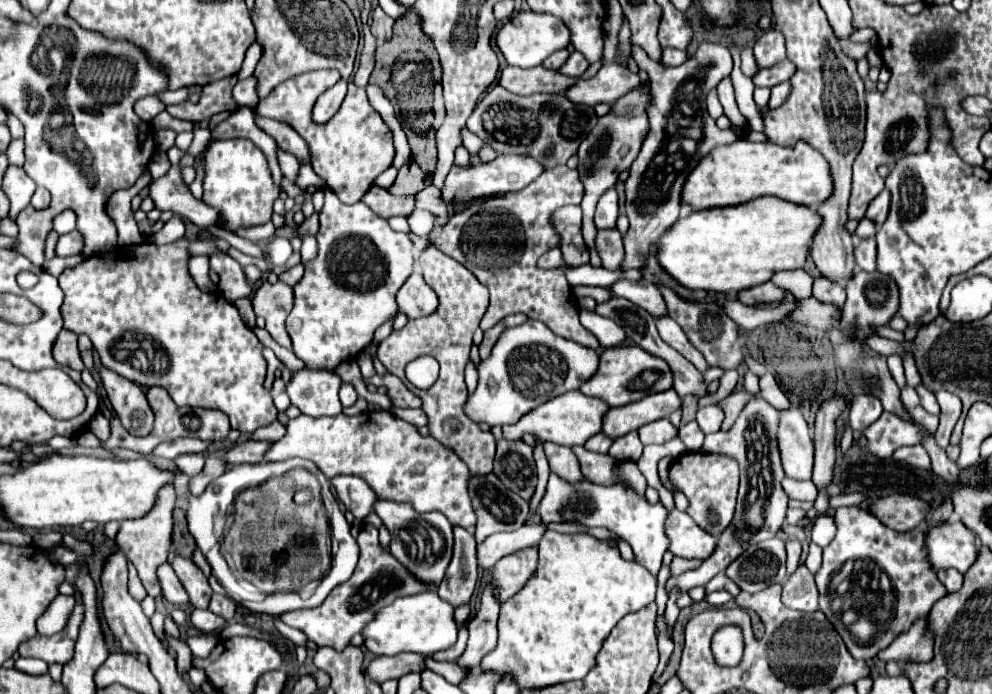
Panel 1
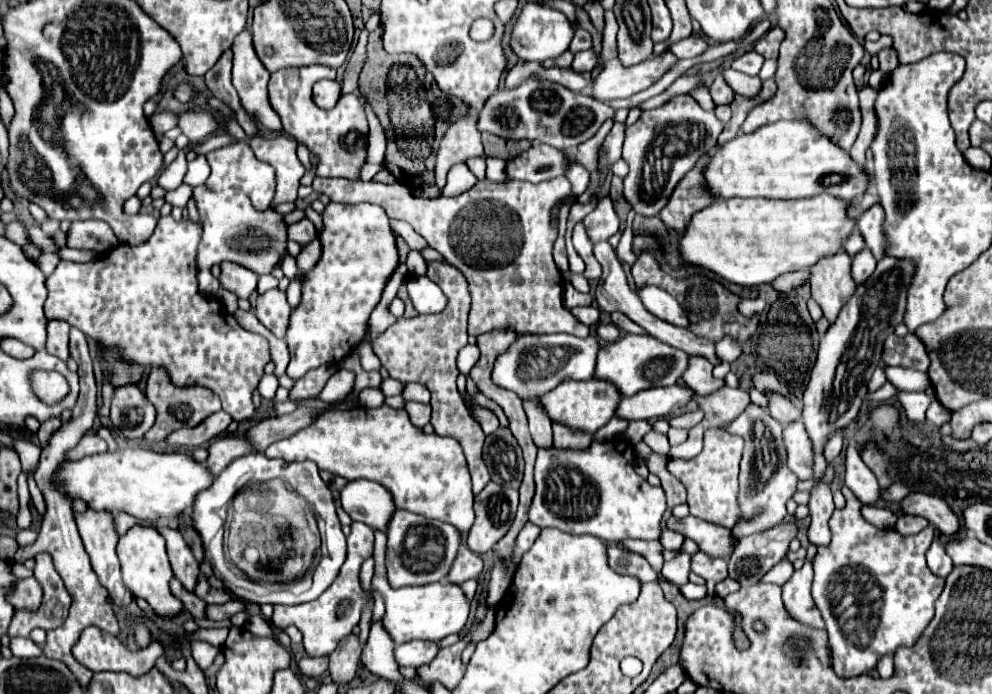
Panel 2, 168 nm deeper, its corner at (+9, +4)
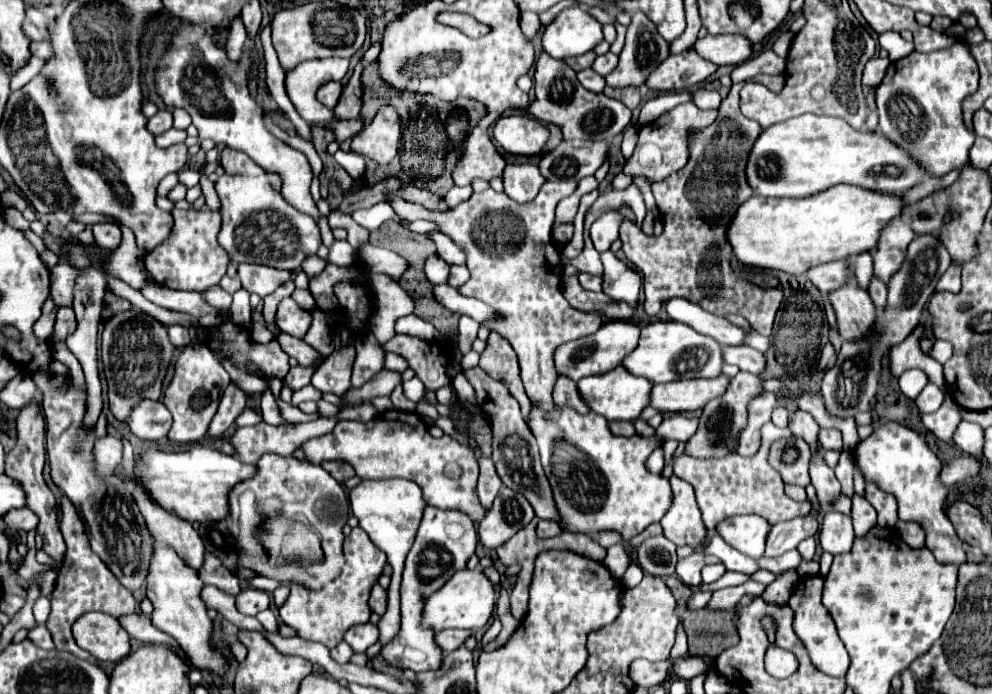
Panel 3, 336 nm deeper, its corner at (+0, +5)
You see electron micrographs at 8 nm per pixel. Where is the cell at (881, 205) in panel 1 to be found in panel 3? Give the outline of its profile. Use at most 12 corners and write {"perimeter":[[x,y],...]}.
{"perimeter":[[893,218],[877,242],[875,276],[887,282],[915,238]]}

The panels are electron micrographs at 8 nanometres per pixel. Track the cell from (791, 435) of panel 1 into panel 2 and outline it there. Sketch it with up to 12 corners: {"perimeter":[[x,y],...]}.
{"perimeter":[[804,423],[786,425],[788,467],[800,481],[814,477],[814,447]]}

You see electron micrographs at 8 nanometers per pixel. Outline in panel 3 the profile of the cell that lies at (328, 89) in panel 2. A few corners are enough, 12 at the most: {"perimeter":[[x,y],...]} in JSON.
{"perimeter":[[327,82],[319,88],[317,98],[335,108],[341,94],[341,82]]}

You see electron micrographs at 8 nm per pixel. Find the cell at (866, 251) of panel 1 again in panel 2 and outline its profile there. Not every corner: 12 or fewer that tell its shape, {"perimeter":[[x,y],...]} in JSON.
{"perimeter":[[866,247],[852,259],[852,277],[864,283],[876,259]]}

